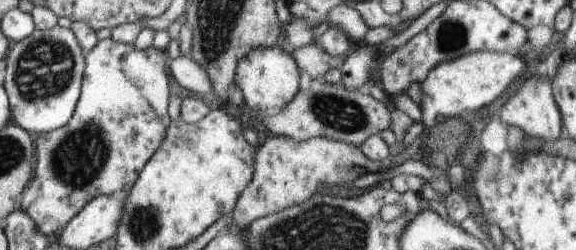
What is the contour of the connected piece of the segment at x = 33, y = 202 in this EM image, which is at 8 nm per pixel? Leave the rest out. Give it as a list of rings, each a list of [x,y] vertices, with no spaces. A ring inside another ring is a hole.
[[[111,36],[99,41],[86,55],[83,91],[73,120],[61,130],[36,135],[36,178],[25,192],[21,208],[33,217],[45,234],[63,231],[98,196],[126,194],[139,178],[144,164],[160,146],[169,124],[169,78],[165,72],[163,50],[151,45],[137,50],[133,44],[121,44]]]

